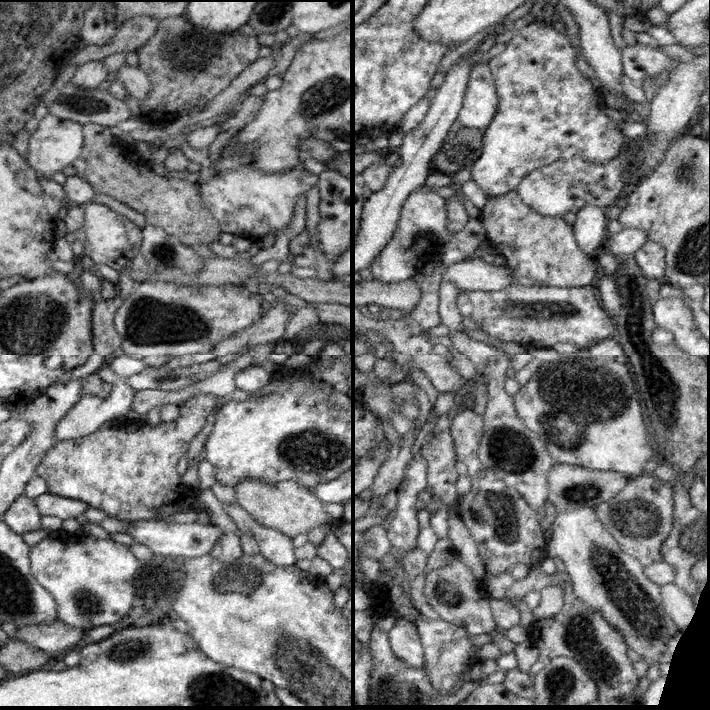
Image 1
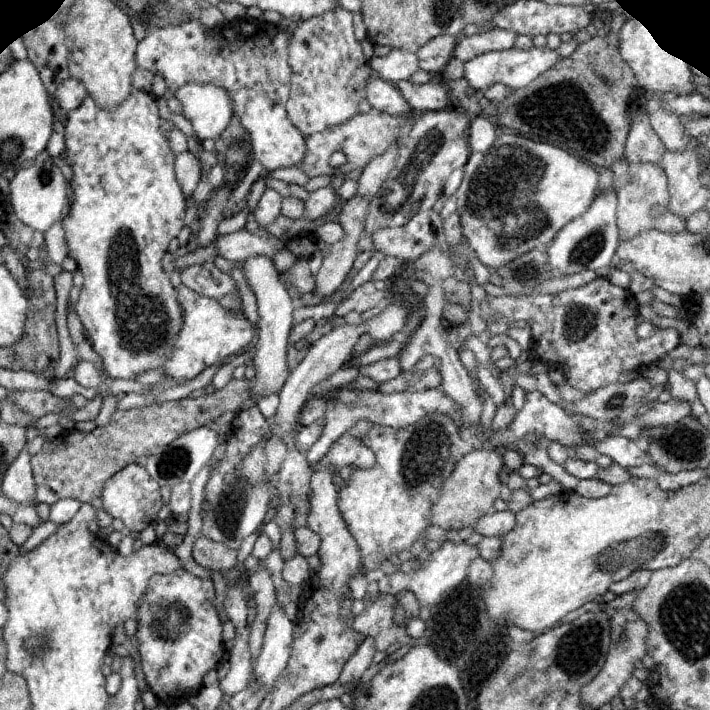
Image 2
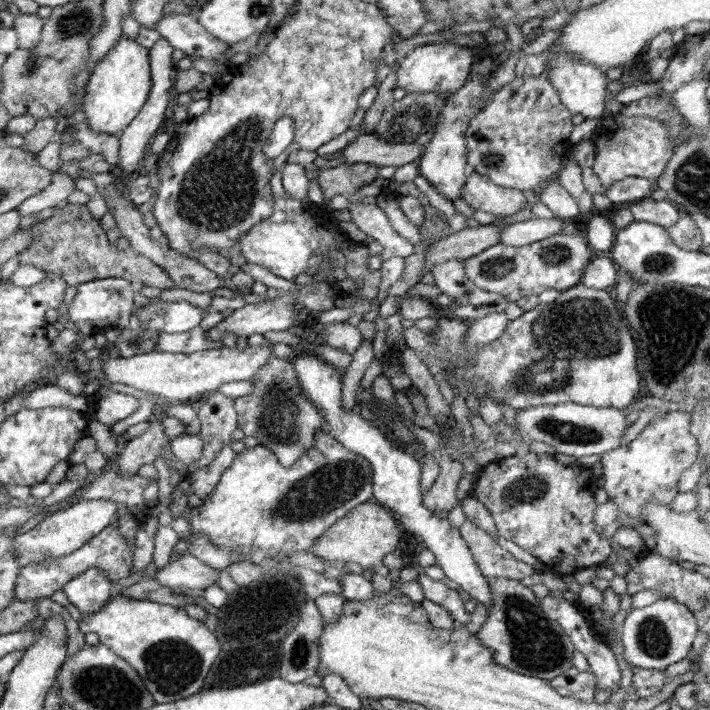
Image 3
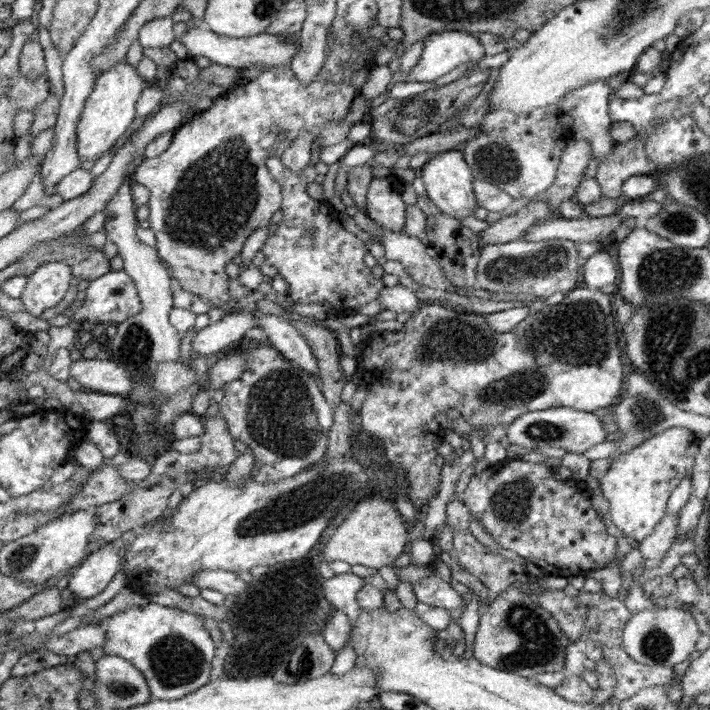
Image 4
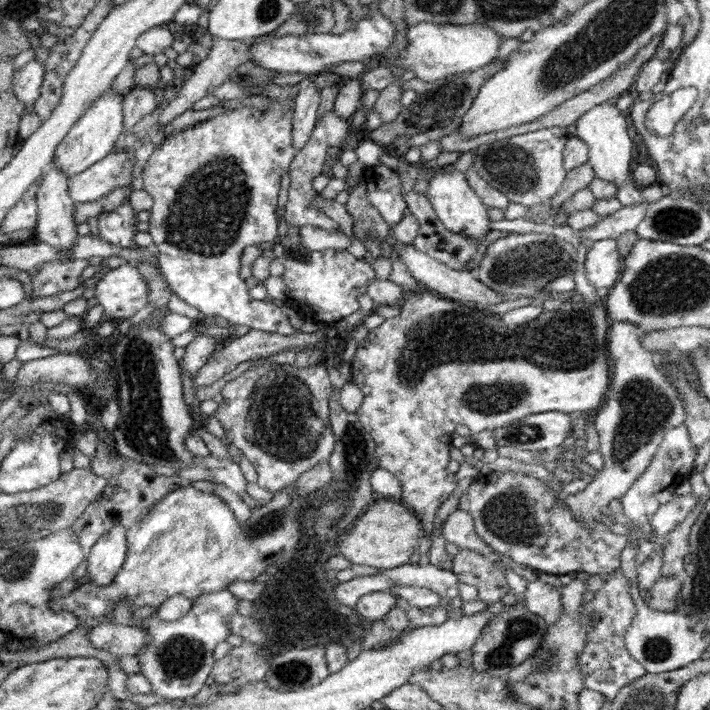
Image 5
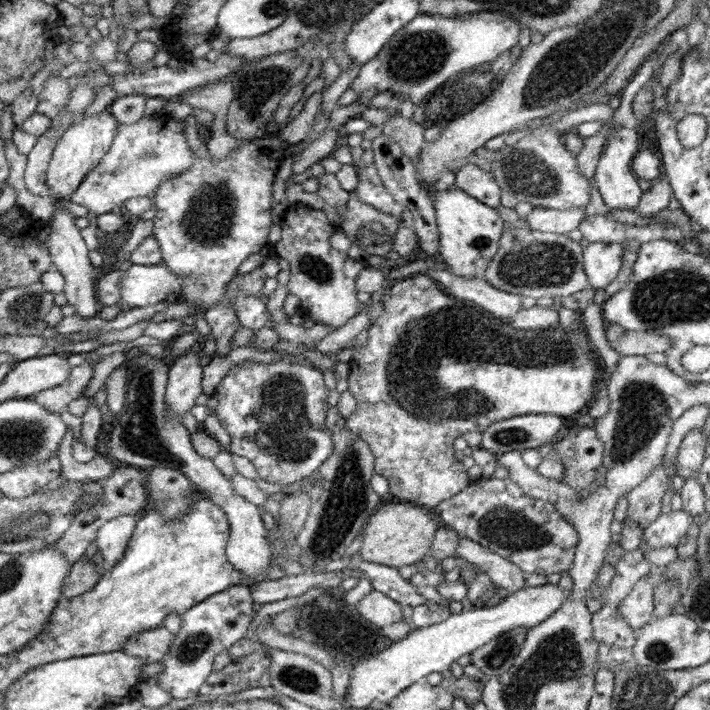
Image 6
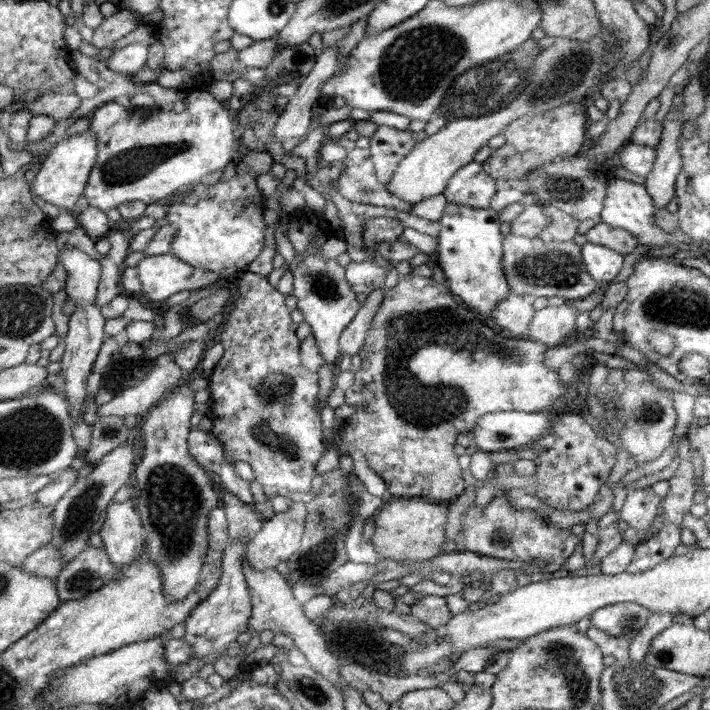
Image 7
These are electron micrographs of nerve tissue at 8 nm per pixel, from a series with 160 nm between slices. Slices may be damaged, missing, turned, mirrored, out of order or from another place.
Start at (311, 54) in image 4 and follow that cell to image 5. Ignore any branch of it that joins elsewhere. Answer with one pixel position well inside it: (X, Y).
(306, 110)

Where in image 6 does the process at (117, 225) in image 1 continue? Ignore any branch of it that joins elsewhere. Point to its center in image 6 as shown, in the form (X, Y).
(141, 286)

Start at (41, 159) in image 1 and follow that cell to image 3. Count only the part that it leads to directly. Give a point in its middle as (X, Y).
(62, 186)

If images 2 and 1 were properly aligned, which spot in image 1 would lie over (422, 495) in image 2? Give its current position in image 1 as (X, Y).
(264, 479)

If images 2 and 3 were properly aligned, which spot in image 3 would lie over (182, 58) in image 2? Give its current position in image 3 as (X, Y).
(430, 20)

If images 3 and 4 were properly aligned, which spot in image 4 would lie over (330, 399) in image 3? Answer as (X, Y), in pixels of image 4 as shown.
(330, 399)

